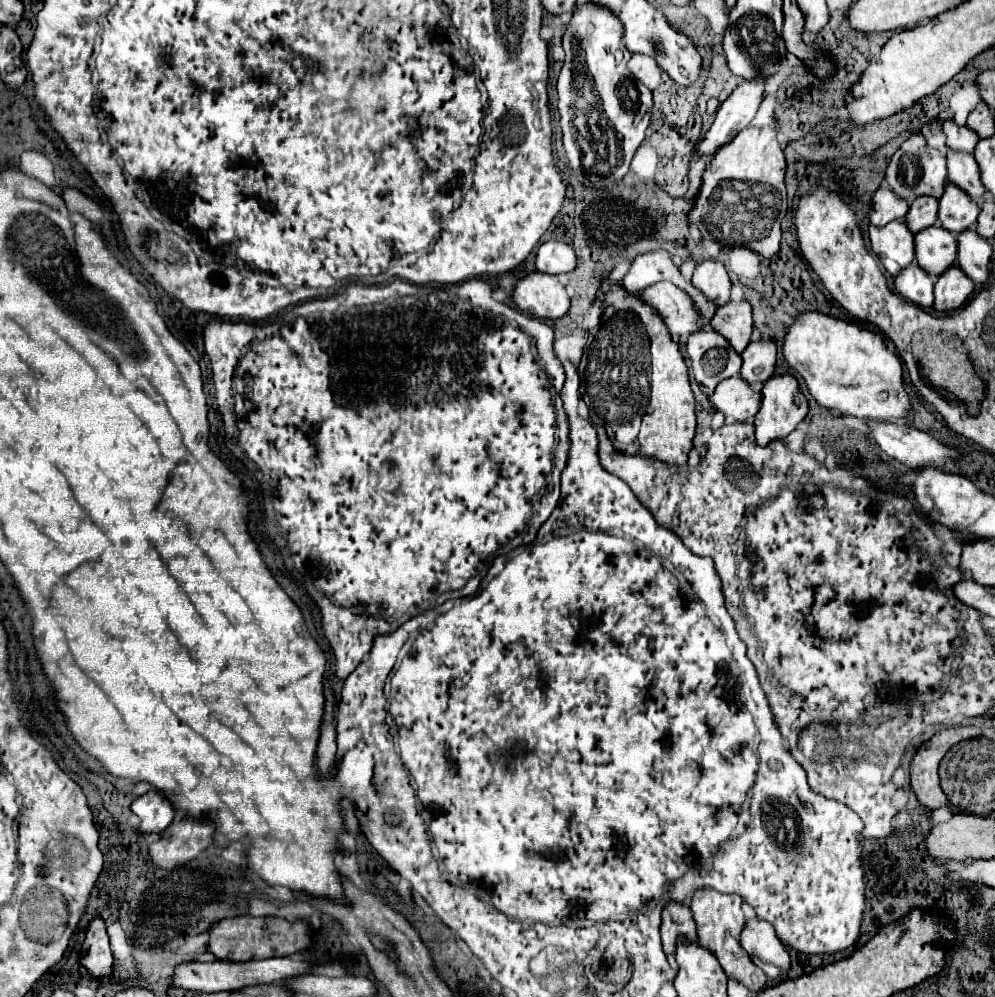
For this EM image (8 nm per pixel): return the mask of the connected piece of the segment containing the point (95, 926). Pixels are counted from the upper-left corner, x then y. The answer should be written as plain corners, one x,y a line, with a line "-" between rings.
93,919
87,929
87,937
83,943
85,955
79,959
79,965
87,969
87,973
95,981
105,981
111,979
111,967
113,967
113,957
109,951
109,937
105,933
105,923
103,919

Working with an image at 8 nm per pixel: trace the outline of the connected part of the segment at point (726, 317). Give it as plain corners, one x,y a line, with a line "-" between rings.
747,301
727,303
715,311
709,325
713,331
723,333
723,337
731,341
731,347
741,353
749,345
749,337
753,331
751,305

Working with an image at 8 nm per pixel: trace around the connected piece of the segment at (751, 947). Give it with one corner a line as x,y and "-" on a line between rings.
757,917
747,921
747,927
741,933
741,947
749,953
751,961
755,961
755,965
763,969
763,973
773,981
791,969
789,951
777,939
771,925

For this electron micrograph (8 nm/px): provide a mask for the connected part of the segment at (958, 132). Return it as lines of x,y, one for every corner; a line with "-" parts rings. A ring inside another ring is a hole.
945,121
943,123
943,133
947,137
945,145
949,149
963,151
963,153
973,153
975,151
975,143
979,141
979,137
971,129
957,127
953,121

